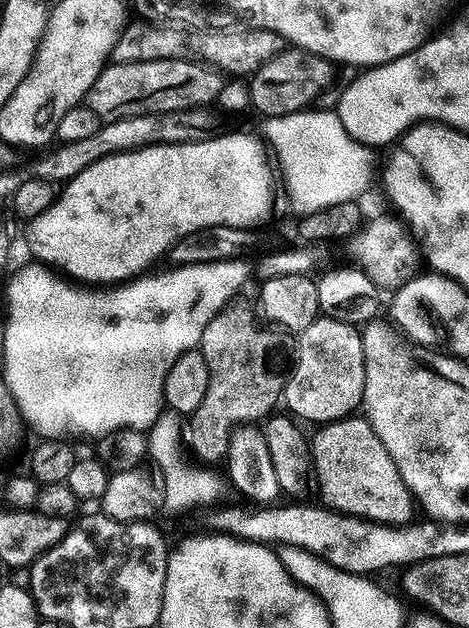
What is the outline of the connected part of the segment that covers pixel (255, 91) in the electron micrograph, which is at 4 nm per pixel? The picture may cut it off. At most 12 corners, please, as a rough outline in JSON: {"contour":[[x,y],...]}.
{"contour":[[284,48],[250,74],[264,118],[308,108],[331,85],[332,62]]}

